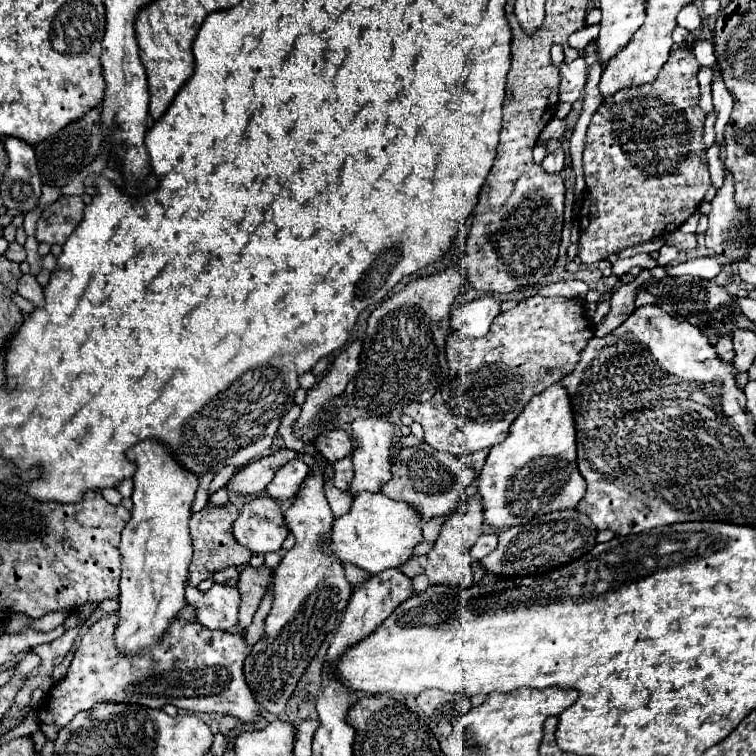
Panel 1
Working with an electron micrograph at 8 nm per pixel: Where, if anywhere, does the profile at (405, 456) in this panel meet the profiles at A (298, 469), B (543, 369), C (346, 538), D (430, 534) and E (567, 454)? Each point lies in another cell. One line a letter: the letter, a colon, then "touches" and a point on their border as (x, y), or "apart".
A: apart
B: touches (440, 450)
C: touches (404, 502)
D: touches (434, 517)
E: touches (476, 477)

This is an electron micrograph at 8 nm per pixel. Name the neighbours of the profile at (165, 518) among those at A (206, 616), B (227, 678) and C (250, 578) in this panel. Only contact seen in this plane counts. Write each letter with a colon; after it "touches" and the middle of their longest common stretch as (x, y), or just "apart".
A: touches (184, 594)
B: touches (144, 649)
C: apart

